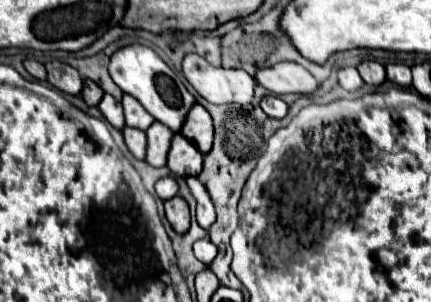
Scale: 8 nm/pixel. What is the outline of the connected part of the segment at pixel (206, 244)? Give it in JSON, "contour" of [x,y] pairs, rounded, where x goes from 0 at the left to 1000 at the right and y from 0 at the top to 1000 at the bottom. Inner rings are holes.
{"contour":[[[471,788],[471,795],[452,801],[448,834],[452,834],[457,861],[466,861],[476,881],[485,881],[494,868],[494,854],[503,848],[503,821],[499,821],[499,808],[485,788]]]}

